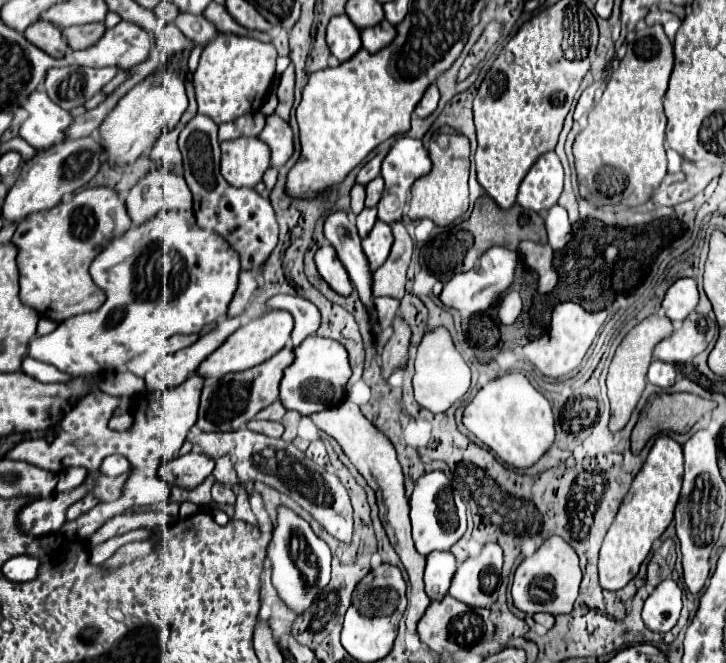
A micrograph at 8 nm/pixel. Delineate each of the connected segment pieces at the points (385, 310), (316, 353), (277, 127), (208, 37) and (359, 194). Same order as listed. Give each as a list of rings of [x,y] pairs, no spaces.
[[[376,297],[374,307],[376,307],[376,315],[380,319],[380,327],[386,329],[388,325],[392,325],[392,321],[394,321],[398,309],[400,309],[400,301],[388,299],[388,297]]]
[[[310,335],[298,347],[294,347],[294,361],[284,371],[280,381],[280,401],[286,409],[294,409],[300,415],[322,411],[328,405],[338,405],[344,399],[344,387],[350,375],[352,371],[346,349],[332,339]]]
[[[272,113],[272,115],[266,117],[266,125],[264,125],[264,129],[260,131],[258,139],[264,141],[264,143],[268,143],[270,153],[272,153],[270,163],[272,163],[274,167],[282,167],[282,165],[290,159],[290,155],[292,155],[292,151],[294,151],[292,129],[290,129],[290,125],[288,125],[282,117],[278,117],[276,113]]]
[[[180,13],[176,17],[176,27],[180,29],[180,25],[184,25],[184,35],[190,37],[192,41],[212,41],[216,37],[216,29],[210,21],[204,19],[204,15],[188,15],[188,13]]]
[[[356,183],[354,187],[352,187],[352,213],[354,215],[358,215],[362,209],[364,209],[364,185],[360,185],[360,183]]]

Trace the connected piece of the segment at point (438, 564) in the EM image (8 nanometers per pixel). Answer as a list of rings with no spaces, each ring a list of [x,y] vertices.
[[[434,551],[426,557],[426,573],[424,573],[424,583],[426,583],[426,595],[430,599],[444,599],[448,595],[448,587],[452,583],[452,575],[456,573],[458,561],[450,551]]]

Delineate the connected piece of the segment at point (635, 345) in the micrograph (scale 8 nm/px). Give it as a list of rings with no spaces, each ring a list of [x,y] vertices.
[[[650,315],[644,321],[640,321],[636,327],[632,327],[626,333],[626,337],[622,339],[622,343],[618,345],[616,355],[610,363],[608,377],[606,377],[608,399],[612,405],[612,417],[610,417],[610,429],[612,431],[620,431],[628,423],[628,419],[630,419],[630,415],[632,415],[632,411],[634,411],[634,407],[636,407],[636,403],[644,391],[644,385],[646,385],[646,371],[648,371],[648,365],[652,359],[652,349],[656,343],[660,343],[668,335],[672,335],[670,319],[666,315],[660,315],[660,317]]]

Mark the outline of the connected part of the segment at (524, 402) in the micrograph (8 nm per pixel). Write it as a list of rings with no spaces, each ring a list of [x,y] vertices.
[[[506,373],[484,385],[466,405],[464,425],[504,463],[520,469],[534,465],[554,441],[552,407],[522,373]]]

